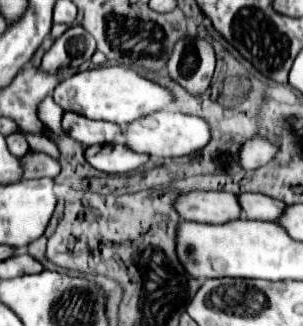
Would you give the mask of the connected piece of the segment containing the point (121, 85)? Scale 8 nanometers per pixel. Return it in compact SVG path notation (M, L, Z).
M114 64L114 66L98 66L98 68L92 68L92 70L78 72L78 74L66 78L62 84L58 84L58 88L54 90L52 96L54 96L54 102L60 104L66 112L84 114L84 116L88 116L88 118L92 118L92 120L114 122L114 124L118 124L118 126L130 124L130 122L134 122L134 120L138 120L138 118L142 118L142 116L154 114L154 112L158 112L158 110L180 112L178 110L170 109L170 106L174 104L174 94L172 94L168 88L164 88L164 86L160 86L160 84L156 84L156 82L144 78L144 76L138 74L136 70L126 68L126 66L122 66L122 64Z

